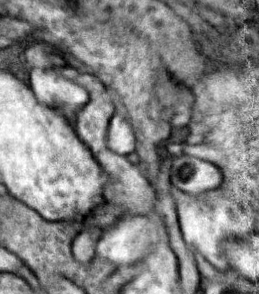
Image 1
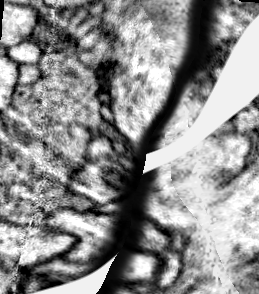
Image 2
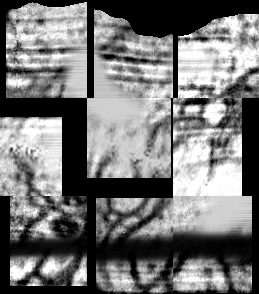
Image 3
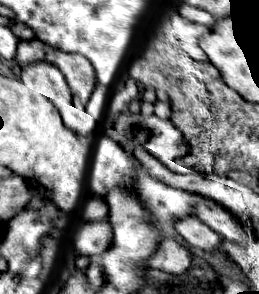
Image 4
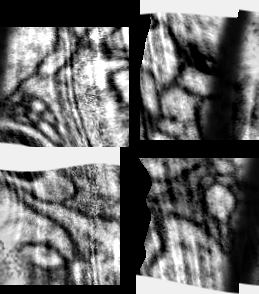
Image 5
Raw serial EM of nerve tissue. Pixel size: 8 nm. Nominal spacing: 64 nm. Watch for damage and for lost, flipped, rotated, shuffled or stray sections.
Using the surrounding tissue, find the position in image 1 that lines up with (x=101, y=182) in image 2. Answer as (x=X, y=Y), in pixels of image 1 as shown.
(x=197, y=176)

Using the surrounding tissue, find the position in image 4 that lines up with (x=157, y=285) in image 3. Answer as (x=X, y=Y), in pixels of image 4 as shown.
(x=86, y=252)

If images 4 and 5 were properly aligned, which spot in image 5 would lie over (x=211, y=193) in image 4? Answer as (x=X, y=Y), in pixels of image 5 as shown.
(x=67, y=219)

